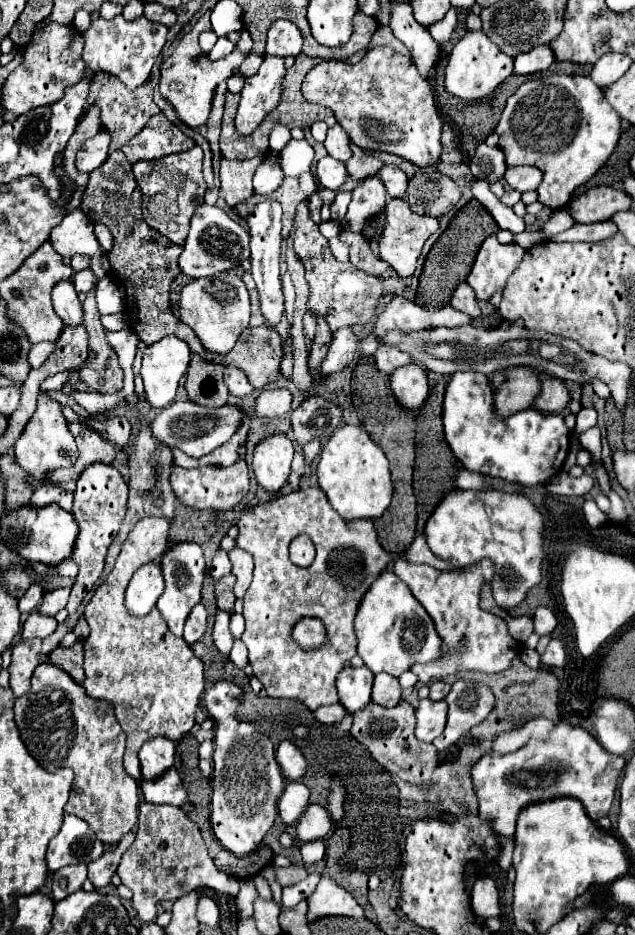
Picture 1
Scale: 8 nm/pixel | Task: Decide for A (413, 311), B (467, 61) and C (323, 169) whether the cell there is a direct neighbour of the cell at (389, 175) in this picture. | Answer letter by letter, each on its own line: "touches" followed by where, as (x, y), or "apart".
A: apart
B: apart
C: apart

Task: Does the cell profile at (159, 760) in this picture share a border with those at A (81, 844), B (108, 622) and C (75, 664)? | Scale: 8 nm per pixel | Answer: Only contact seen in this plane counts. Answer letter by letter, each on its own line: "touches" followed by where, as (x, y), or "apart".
A: apart
B: touches (144, 744)
C: apart

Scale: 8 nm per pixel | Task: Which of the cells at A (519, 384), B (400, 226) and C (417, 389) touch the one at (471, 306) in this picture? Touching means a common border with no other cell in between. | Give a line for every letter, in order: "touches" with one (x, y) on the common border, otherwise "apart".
A: apart
B: apart
C: apart

